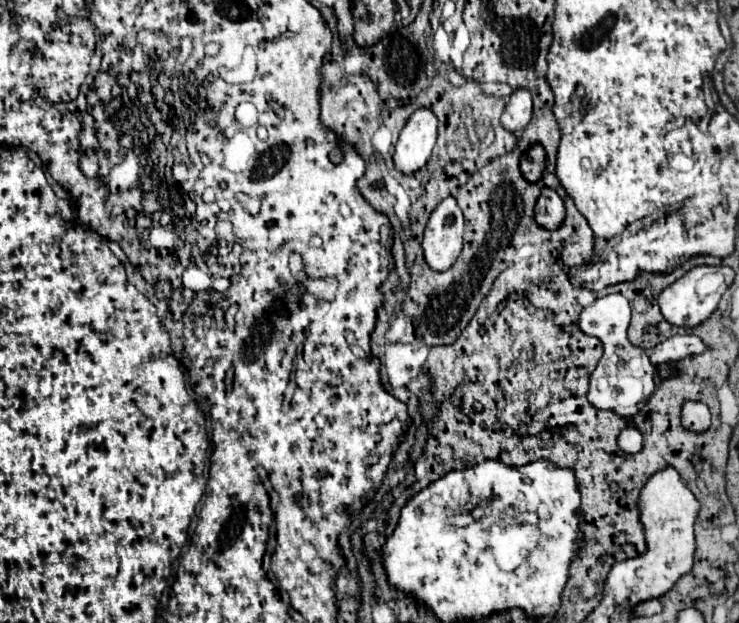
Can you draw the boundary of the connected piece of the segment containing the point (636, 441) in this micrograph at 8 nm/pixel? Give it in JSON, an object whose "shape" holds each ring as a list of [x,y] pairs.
{"shape":[[[626,425],[620,431],[616,443],[624,453],[638,453],[642,449],[642,433],[638,431],[636,425]]]}

